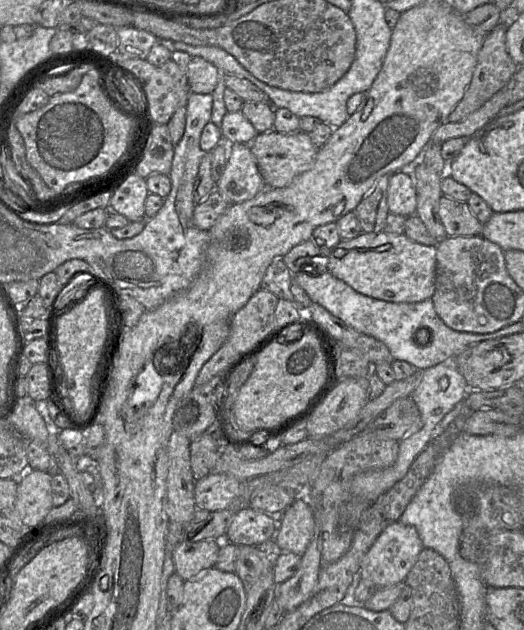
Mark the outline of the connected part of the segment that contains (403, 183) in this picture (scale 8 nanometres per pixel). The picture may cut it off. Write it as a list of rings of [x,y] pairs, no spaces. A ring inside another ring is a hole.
[[[410,169],[390,175],[387,189],[387,206],[391,214],[405,217],[416,214],[417,194]]]

